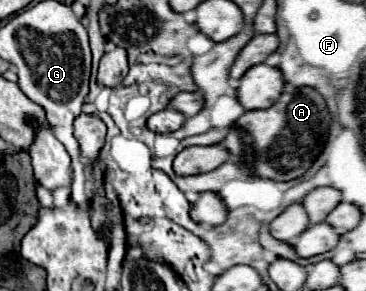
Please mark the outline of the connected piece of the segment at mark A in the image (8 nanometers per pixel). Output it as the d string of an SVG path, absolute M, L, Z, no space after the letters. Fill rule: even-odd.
M298 88L284 92L276 104L266 110L244 112L222 140L224 148L238 158L238 168L246 176L262 176L270 180L300 178L320 156L330 126L330 110L322 94L314 88Z

